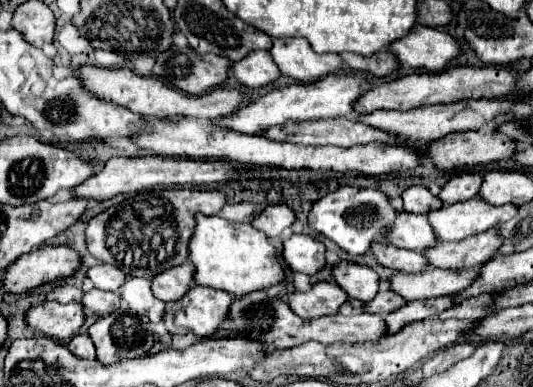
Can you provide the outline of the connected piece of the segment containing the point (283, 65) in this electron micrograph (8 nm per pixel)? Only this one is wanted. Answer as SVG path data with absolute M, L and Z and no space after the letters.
M271 38L269 54L281 74L301 82L315 82L343 68L337 54L317 54L305 38Z

